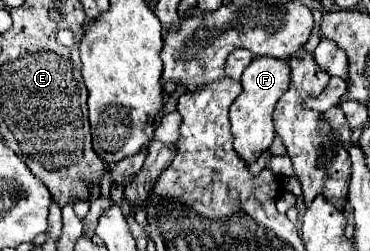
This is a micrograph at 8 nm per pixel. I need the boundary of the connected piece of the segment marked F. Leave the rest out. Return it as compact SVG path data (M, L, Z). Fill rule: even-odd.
M260 56L250 62L240 82L242 82L242 94L230 106L230 124L234 134L234 150L246 164L252 164L274 140L272 114L274 114L276 102L290 86L290 66L286 60Z

